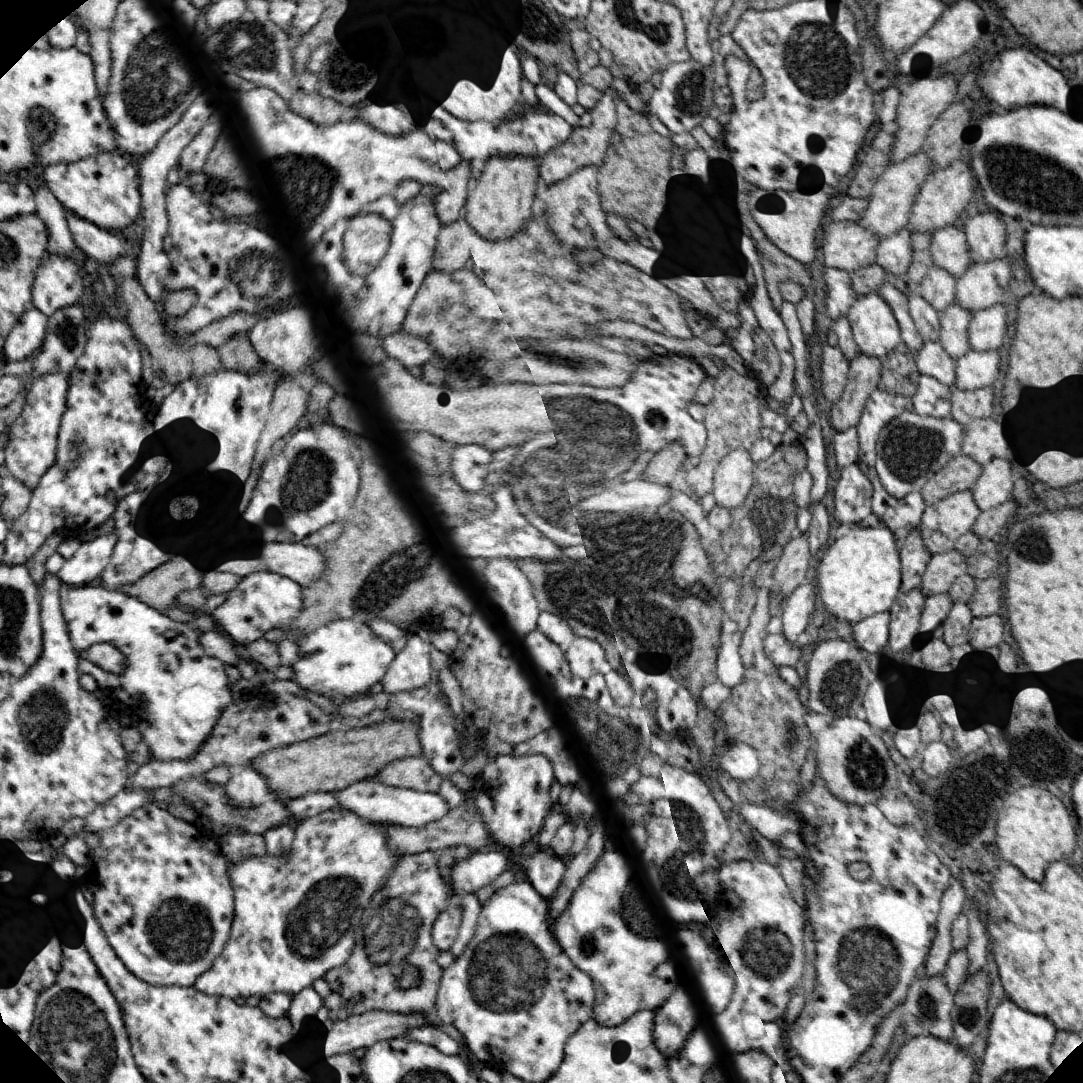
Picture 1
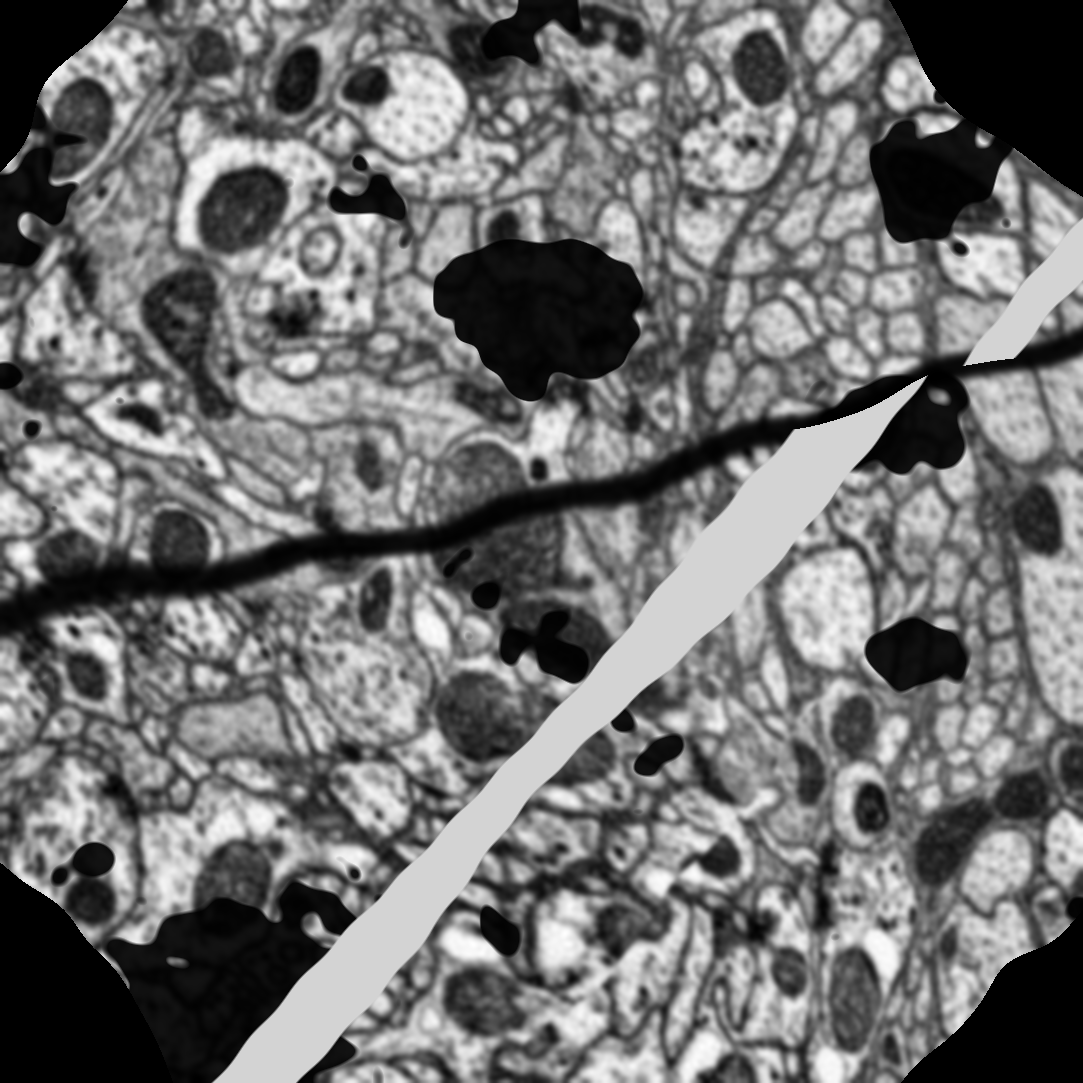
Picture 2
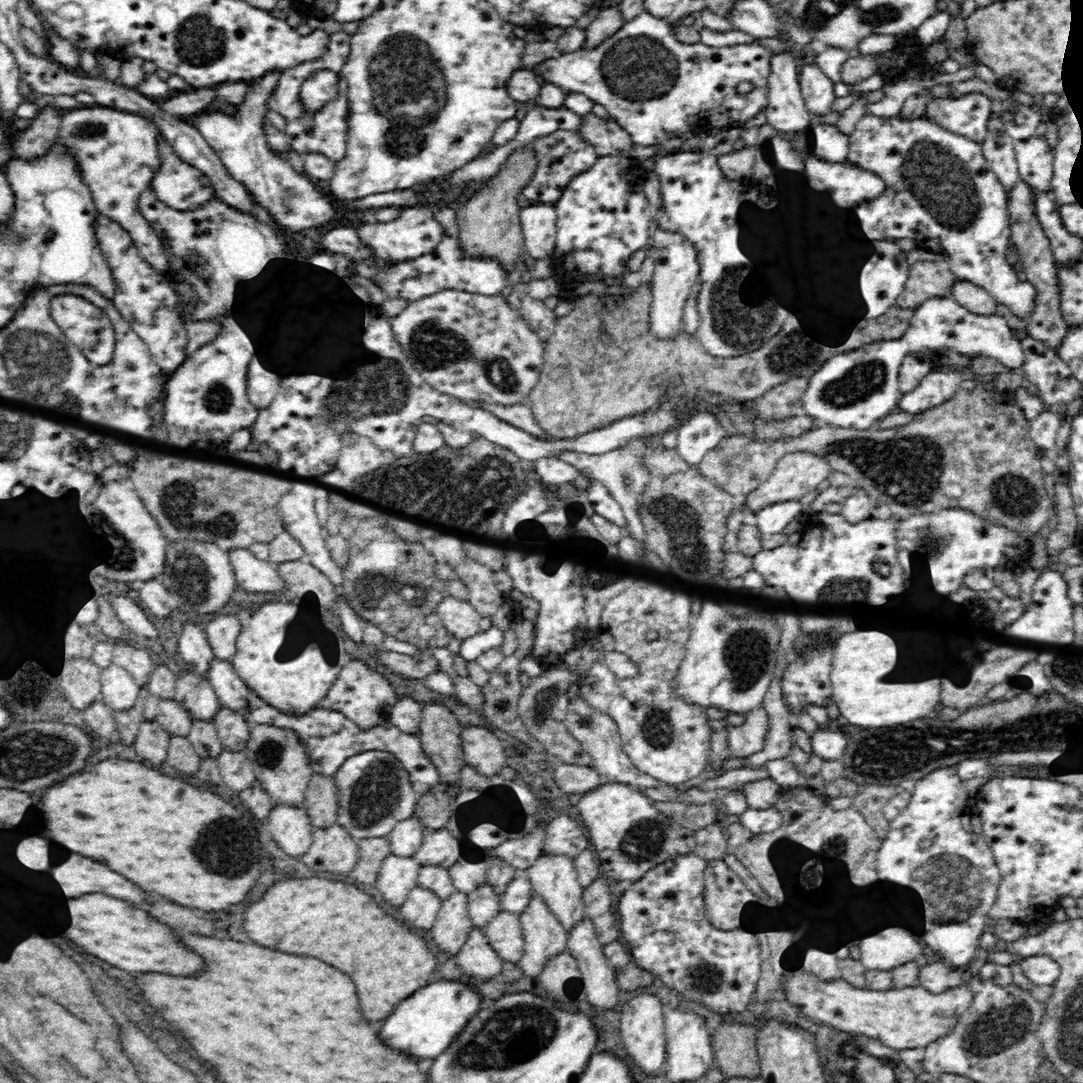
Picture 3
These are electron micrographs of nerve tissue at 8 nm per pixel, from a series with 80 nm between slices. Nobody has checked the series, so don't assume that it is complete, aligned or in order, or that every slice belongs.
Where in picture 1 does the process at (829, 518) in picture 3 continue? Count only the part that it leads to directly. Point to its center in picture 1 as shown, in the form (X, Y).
(382, 296)

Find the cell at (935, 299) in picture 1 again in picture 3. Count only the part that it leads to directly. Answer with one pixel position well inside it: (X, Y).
(484, 904)

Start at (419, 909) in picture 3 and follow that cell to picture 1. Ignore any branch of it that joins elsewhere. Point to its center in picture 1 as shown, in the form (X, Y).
(987, 329)

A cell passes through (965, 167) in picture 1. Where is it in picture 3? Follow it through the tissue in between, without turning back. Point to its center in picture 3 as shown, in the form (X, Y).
(543, 934)

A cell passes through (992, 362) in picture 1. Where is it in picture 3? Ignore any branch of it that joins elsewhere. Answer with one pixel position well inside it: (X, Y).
(399, 875)

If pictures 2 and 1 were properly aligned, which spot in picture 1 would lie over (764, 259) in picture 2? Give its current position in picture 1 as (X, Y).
(850, 255)

